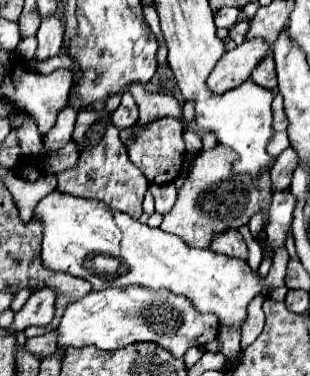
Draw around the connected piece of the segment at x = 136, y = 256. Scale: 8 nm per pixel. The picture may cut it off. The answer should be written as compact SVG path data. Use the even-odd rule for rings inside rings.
M53 191L39 201L35 217L43 221L41 261L51 271L65 271L87 279L93 289L143 285L149 289L169 289L191 299L199 313L213 313L219 319L217 341L221 353L232 359L239 351L241 327L247 319L247 305L263 291L285 285L289 255L279 249L267 277L255 273L247 261L233 259L211 249L191 249L177 235L169 235L159 227L143 225L125 213L109 209L101 201L81 199ZM103 259L109 259L107 263Z

